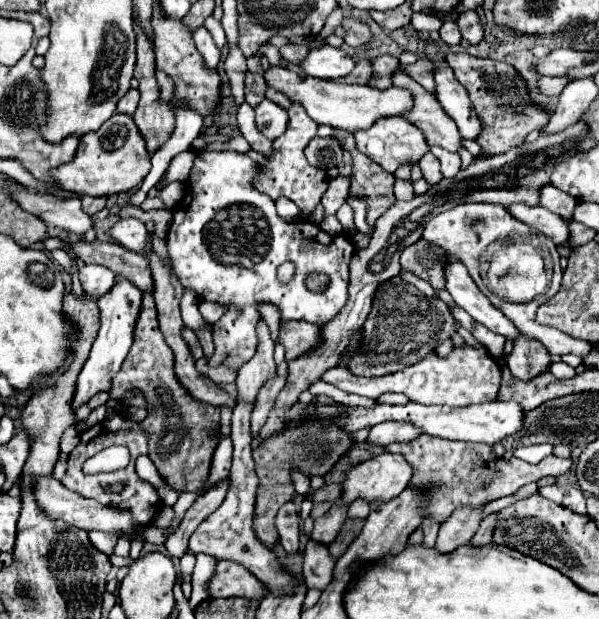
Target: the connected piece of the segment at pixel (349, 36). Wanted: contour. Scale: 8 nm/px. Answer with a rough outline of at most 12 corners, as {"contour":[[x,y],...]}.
{"contour":[[344,19],[344,41],[360,47],[372,39],[370,29],[356,19]]}

